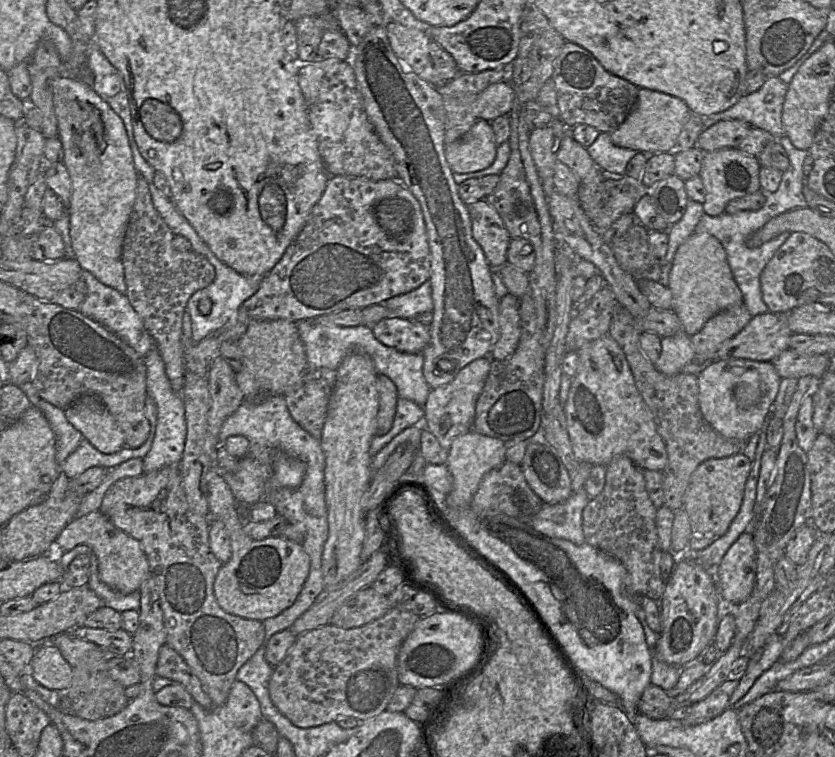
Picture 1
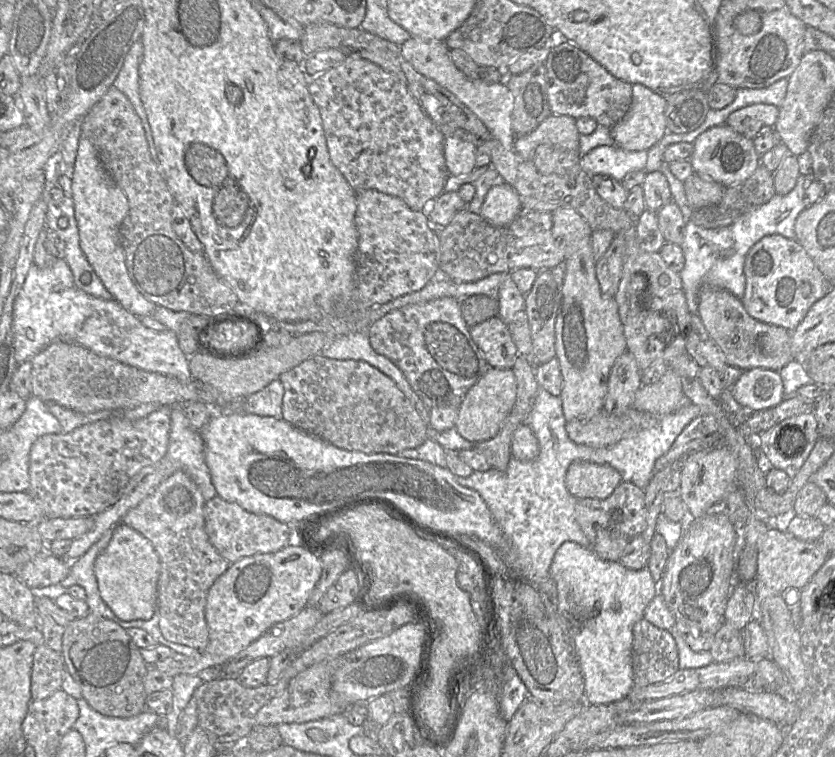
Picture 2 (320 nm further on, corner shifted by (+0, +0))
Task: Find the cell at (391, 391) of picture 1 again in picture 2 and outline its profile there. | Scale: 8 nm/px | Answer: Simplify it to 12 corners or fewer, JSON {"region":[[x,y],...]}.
{"region":[[366,362],[280,375],[282,418],[337,448],[399,455],[427,425]]}

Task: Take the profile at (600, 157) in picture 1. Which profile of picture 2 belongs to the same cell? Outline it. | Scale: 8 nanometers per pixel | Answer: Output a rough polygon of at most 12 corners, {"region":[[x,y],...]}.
{"region":[[601,145],[579,159],[589,176],[621,181],[644,171],[647,151]]}

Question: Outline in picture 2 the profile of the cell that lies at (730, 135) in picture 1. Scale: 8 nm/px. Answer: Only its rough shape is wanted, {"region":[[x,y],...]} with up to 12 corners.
{"region":[[752,104],[725,125],[748,139],[773,128],[779,108]]}

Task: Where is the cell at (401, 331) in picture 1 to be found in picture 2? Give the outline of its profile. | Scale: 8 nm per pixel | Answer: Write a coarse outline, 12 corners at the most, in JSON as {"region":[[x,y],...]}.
{"region":[[443,297],[368,329],[428,409],[459,409],[490,368]]}

